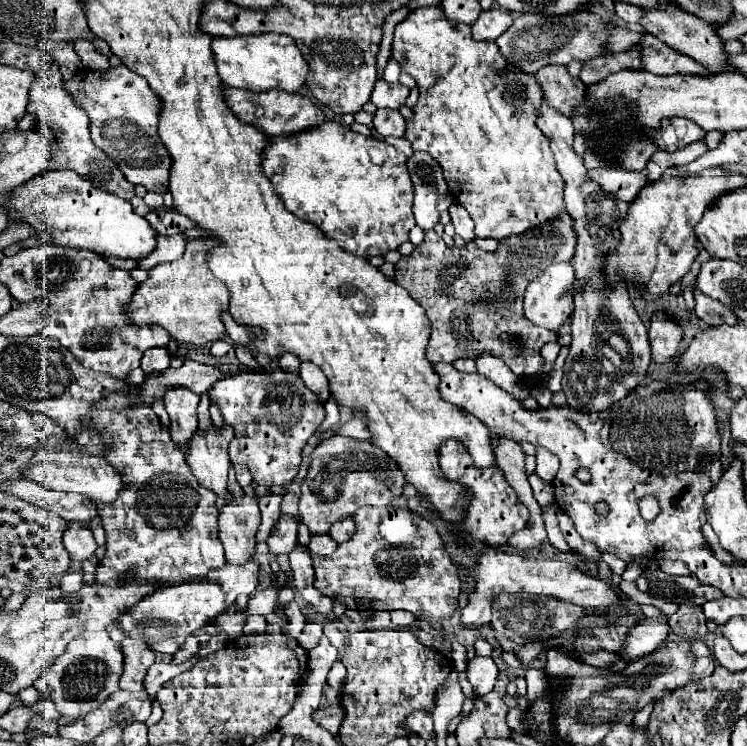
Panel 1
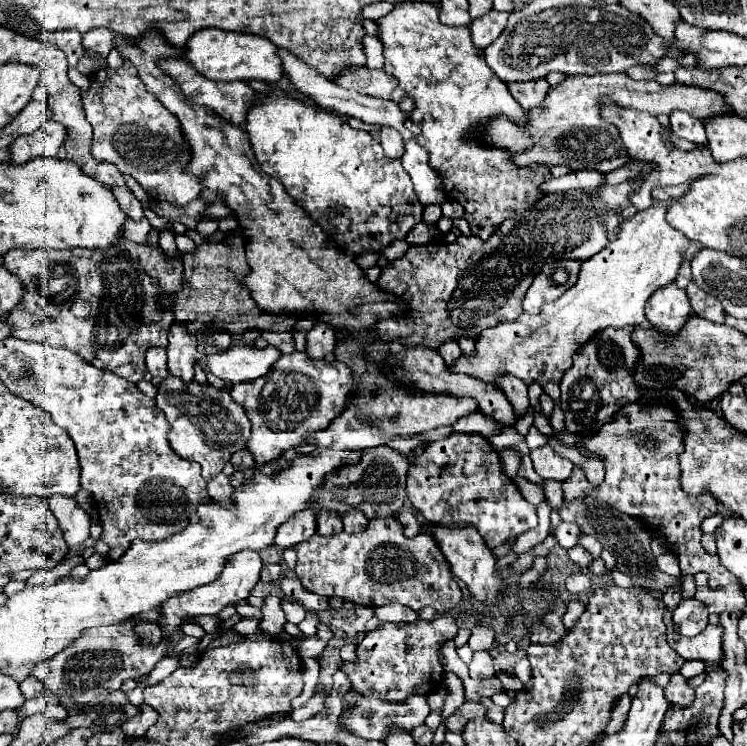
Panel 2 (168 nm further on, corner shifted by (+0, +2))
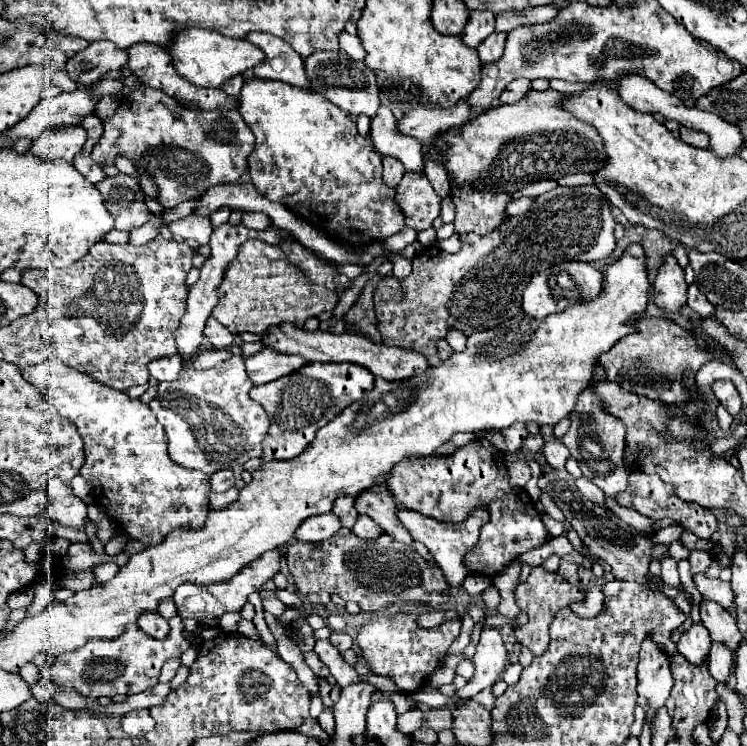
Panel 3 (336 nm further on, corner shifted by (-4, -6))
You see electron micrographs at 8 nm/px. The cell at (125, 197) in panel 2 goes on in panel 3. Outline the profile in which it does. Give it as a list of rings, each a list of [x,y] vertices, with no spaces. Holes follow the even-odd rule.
[[[122,173],[98,181],[96,189],[102,193],[108,211],[114,215],[114,229],[118,231],[132,231],[154,217],[142,199],[140,187]]]

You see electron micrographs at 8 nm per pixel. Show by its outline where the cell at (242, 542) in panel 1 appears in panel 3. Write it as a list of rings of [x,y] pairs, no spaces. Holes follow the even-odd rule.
[[[222,469],[222,471],[216,471],[214,475],[210,475],[212,493],[224,493],[234,485],[236,485],[236,479],[234,479],[232,469]]]

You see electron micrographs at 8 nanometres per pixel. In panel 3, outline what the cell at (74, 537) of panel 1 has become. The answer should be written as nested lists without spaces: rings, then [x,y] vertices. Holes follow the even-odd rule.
[[[48,479],[46,493],[48,493],[48,511],[58,523],[84,531],[86,503],[72,491],[72,487],[64,481]]]

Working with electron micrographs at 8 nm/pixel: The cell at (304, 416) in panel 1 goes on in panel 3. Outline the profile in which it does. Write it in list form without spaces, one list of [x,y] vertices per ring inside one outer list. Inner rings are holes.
[[[308,363],[288,377],[254,387],[250,391],[252,399],[258,401],[270,417],[270,429],[262,441],[262,459],[292,459],[300,455],[312,443],[316,431],[322,425],[328,425],[352,401],[358,401],[370,393],[372,385],[372,373],[368,373],[368,369],[360,369],[360,365]]]

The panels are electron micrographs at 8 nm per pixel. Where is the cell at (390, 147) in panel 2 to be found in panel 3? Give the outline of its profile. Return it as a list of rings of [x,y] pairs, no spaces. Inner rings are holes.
[[[382,157],[382,167],[384,167],[384,175],[382,175],[384,177],[384,183],[386,185],[392,185],[392,189],[398,187],[402,175],[406,173],[404,165],[400,165],[400,161],[396,161],[392,157]]]

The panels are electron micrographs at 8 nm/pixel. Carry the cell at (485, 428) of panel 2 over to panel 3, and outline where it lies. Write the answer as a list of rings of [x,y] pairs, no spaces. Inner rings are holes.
[[[521,422],[513,423],[508,429],[502,429],[504,439],[506,439],[506,450],[514,452],[522,447],[522,441],[528,436],[529,432],[526,425]]]

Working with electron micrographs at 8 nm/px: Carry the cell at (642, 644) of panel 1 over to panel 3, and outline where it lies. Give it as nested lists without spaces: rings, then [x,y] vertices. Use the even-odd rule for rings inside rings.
[[[692,551],[692,555],[688,557],[688,561],[690,561],[690,571],[692,571],[692,573],[702,573],[704,569],[710,567],[712,555],[710,555],[708,551],[706,551],[704,555],[698,555],[698,551]]]

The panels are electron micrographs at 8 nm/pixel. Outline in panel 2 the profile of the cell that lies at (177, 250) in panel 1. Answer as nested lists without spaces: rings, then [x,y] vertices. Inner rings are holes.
[[[200,221],[194,231],[198,235],[202,235],[204,239],[208,239],[208,237],[212,237],[216,233],[216,229],[218,229],[218,223],[214,223],[214,221]]]

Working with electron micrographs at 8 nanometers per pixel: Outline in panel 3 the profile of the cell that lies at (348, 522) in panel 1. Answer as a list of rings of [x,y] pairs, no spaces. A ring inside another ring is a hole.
[[[360,515],[358,517],[358,521],[356,521],[356,525],[352,527],[352,531],[358,535],[358,537],[362,537],[362,539],[376,539],[376,537],[380,537],[384,531],[380,529],[380,525],[376,525],[368,515]]]

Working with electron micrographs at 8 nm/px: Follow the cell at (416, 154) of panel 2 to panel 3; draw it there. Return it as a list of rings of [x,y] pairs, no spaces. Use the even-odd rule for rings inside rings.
[[[380,107],[376,117],[372,119],[370,141],[376,153],[398,159],[406,167],[406,171],[424,169],[424,155],[420,141],[398,131],[396,119],[388,107]]]

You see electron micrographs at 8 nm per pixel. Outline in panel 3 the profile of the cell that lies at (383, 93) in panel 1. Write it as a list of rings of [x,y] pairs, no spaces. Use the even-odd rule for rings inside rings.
[[[316,51],[304,59],[306,75],[314,91],[320,91],[328,101],[338,105],[350,115],[368,115],[374,117],[380,99],[378,99],[378,87],[376,87],[376,77],[374,73],[362,63],[362,61],[352,61],[348,53],[340,51]]]

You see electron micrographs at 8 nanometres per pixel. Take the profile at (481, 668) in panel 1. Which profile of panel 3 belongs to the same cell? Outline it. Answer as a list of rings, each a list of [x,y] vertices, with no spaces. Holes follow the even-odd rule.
[[[492,625],[482,627],[480,643],[476,645],[476,655],[472,661],[476,665],[476,673],[464,689],[456,691],[458,697],[474,697],[482,689],[492,687],[502,677],[506,665],[506,649],[496,627]]]

